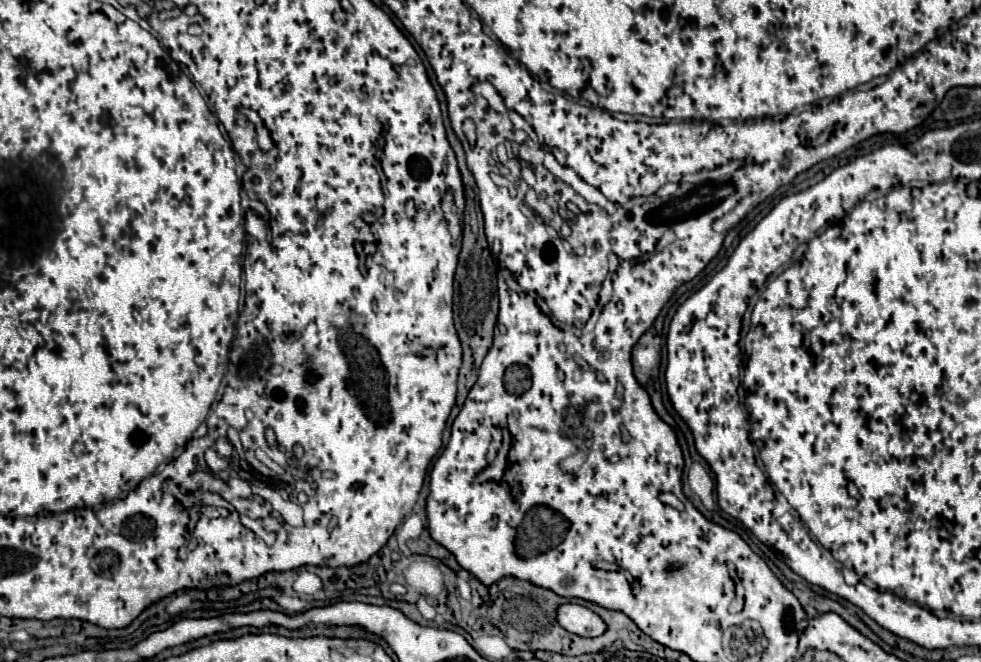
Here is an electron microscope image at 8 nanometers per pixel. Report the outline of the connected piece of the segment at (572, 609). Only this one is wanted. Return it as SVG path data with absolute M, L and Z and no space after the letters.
M579 604L561 606L557 610L557 620L567 632L577 634L581 638L597 638L607 630L605 622L595 612Z

